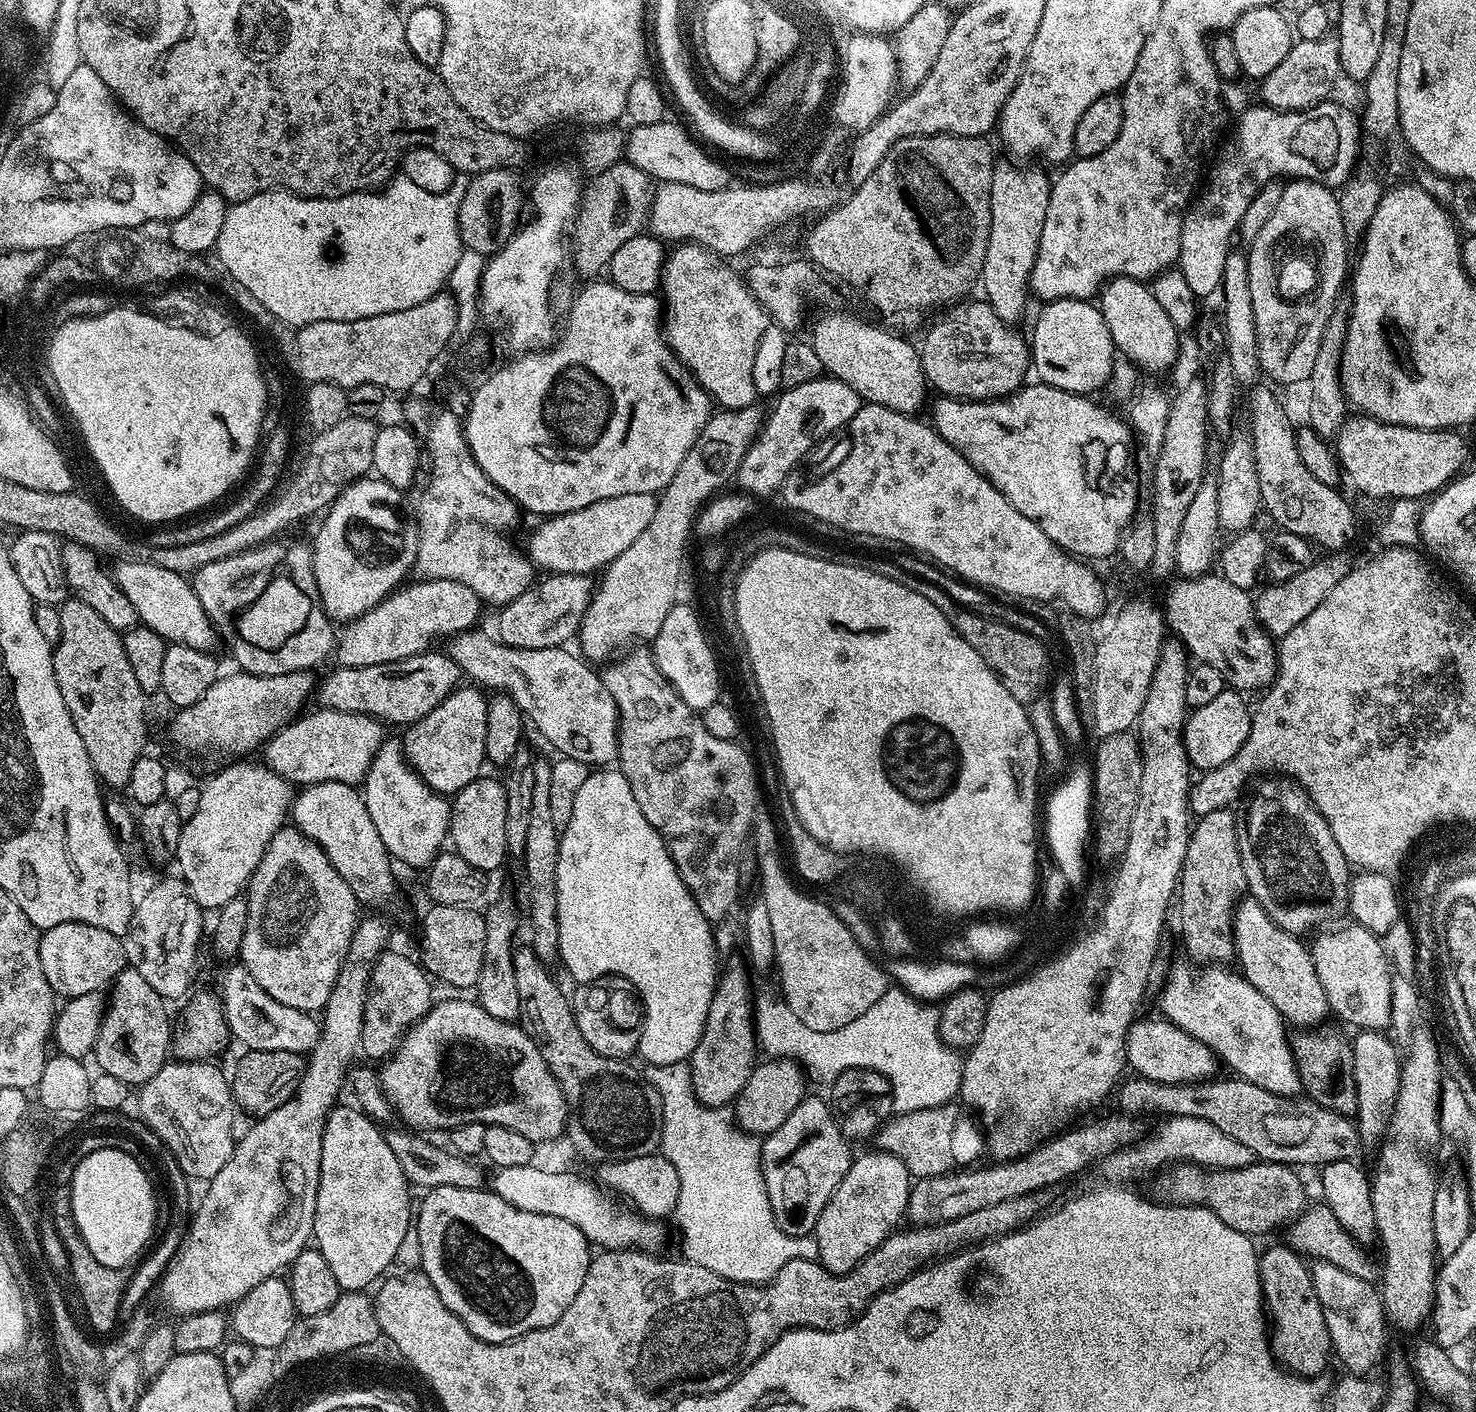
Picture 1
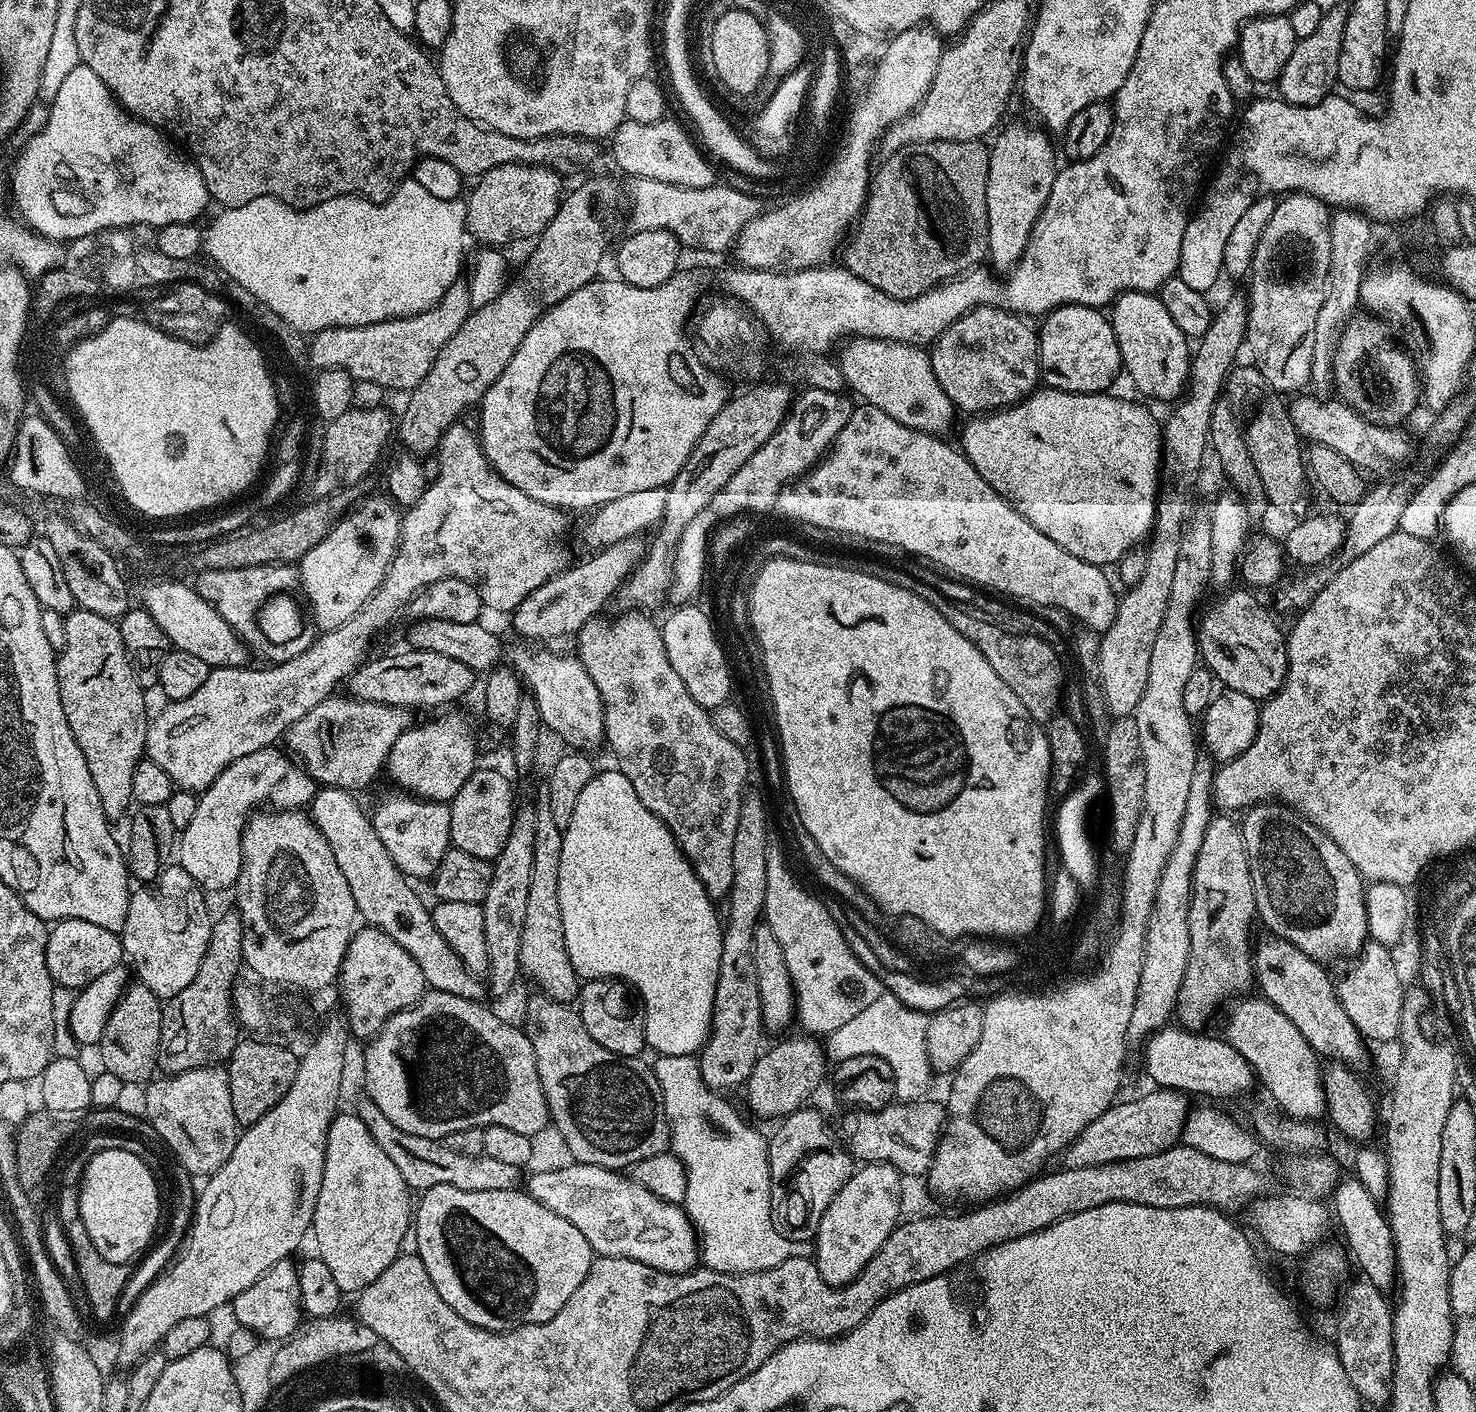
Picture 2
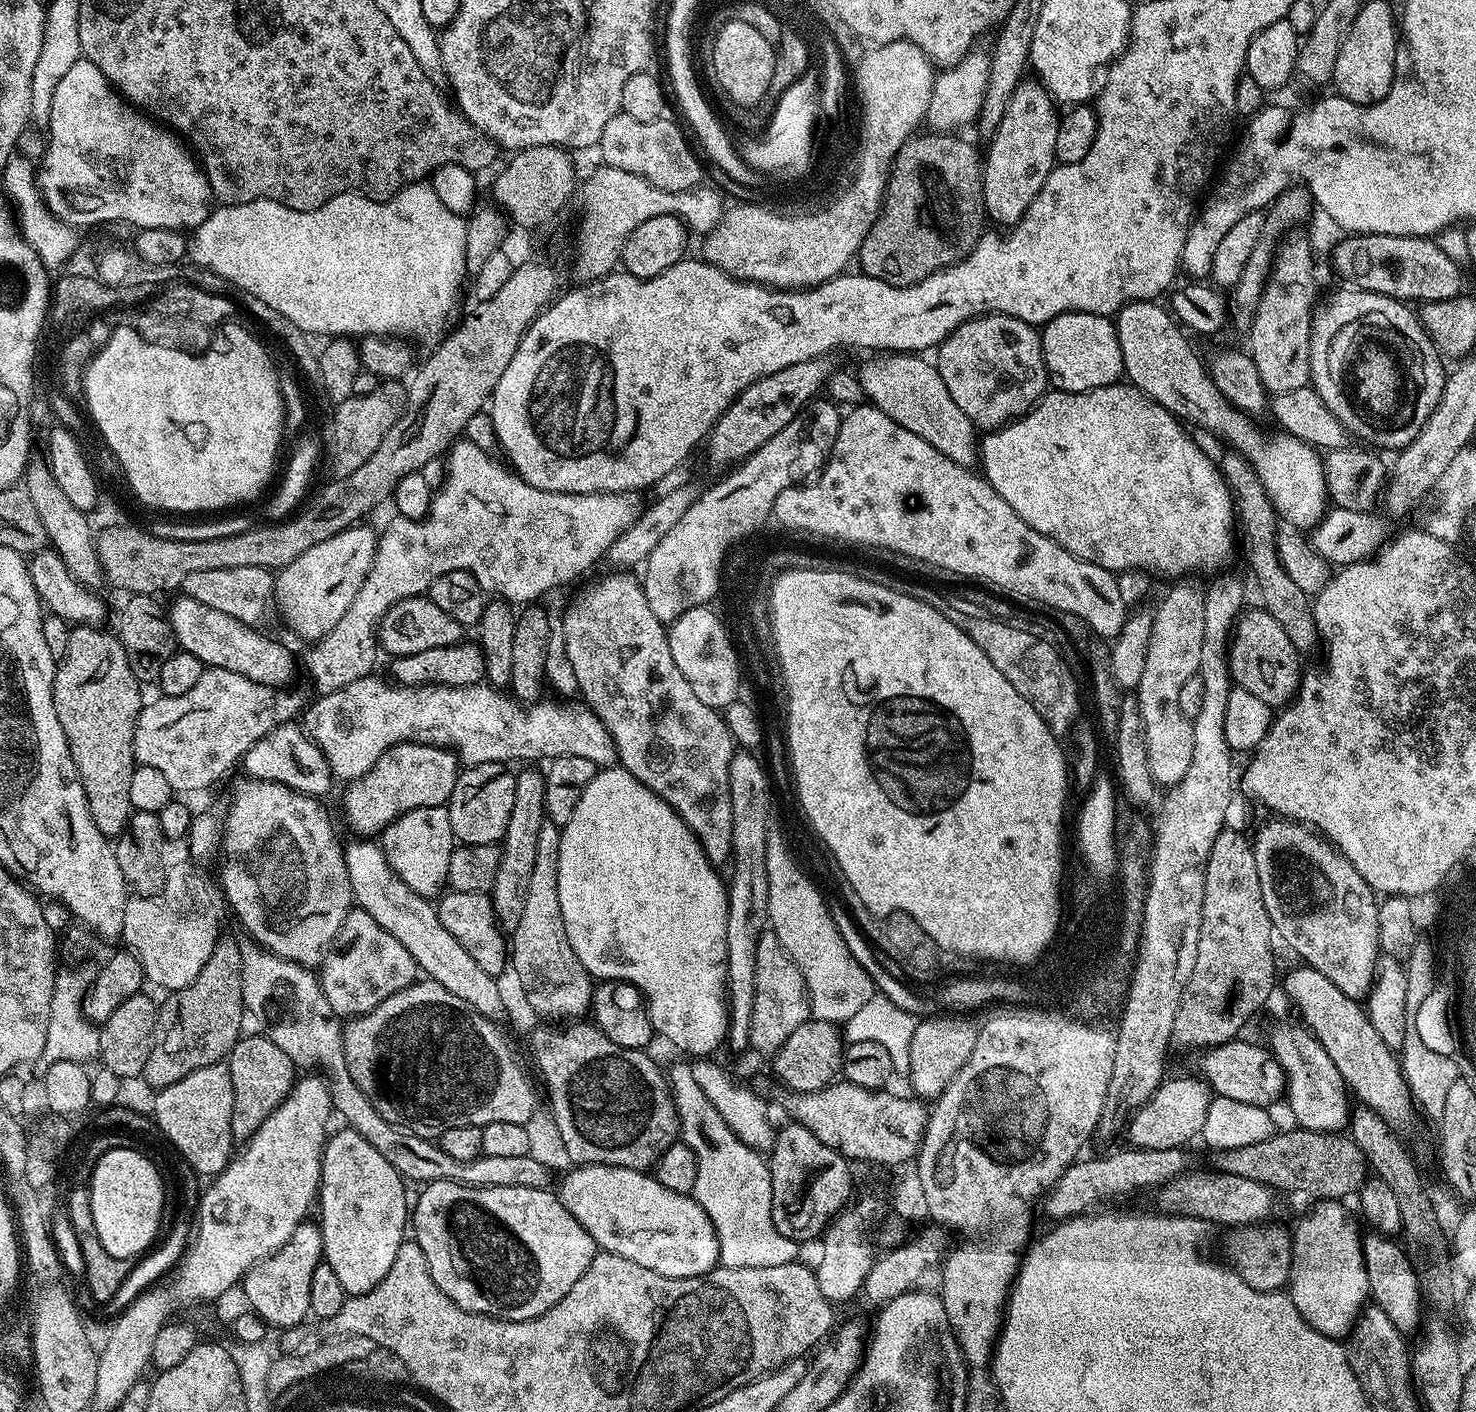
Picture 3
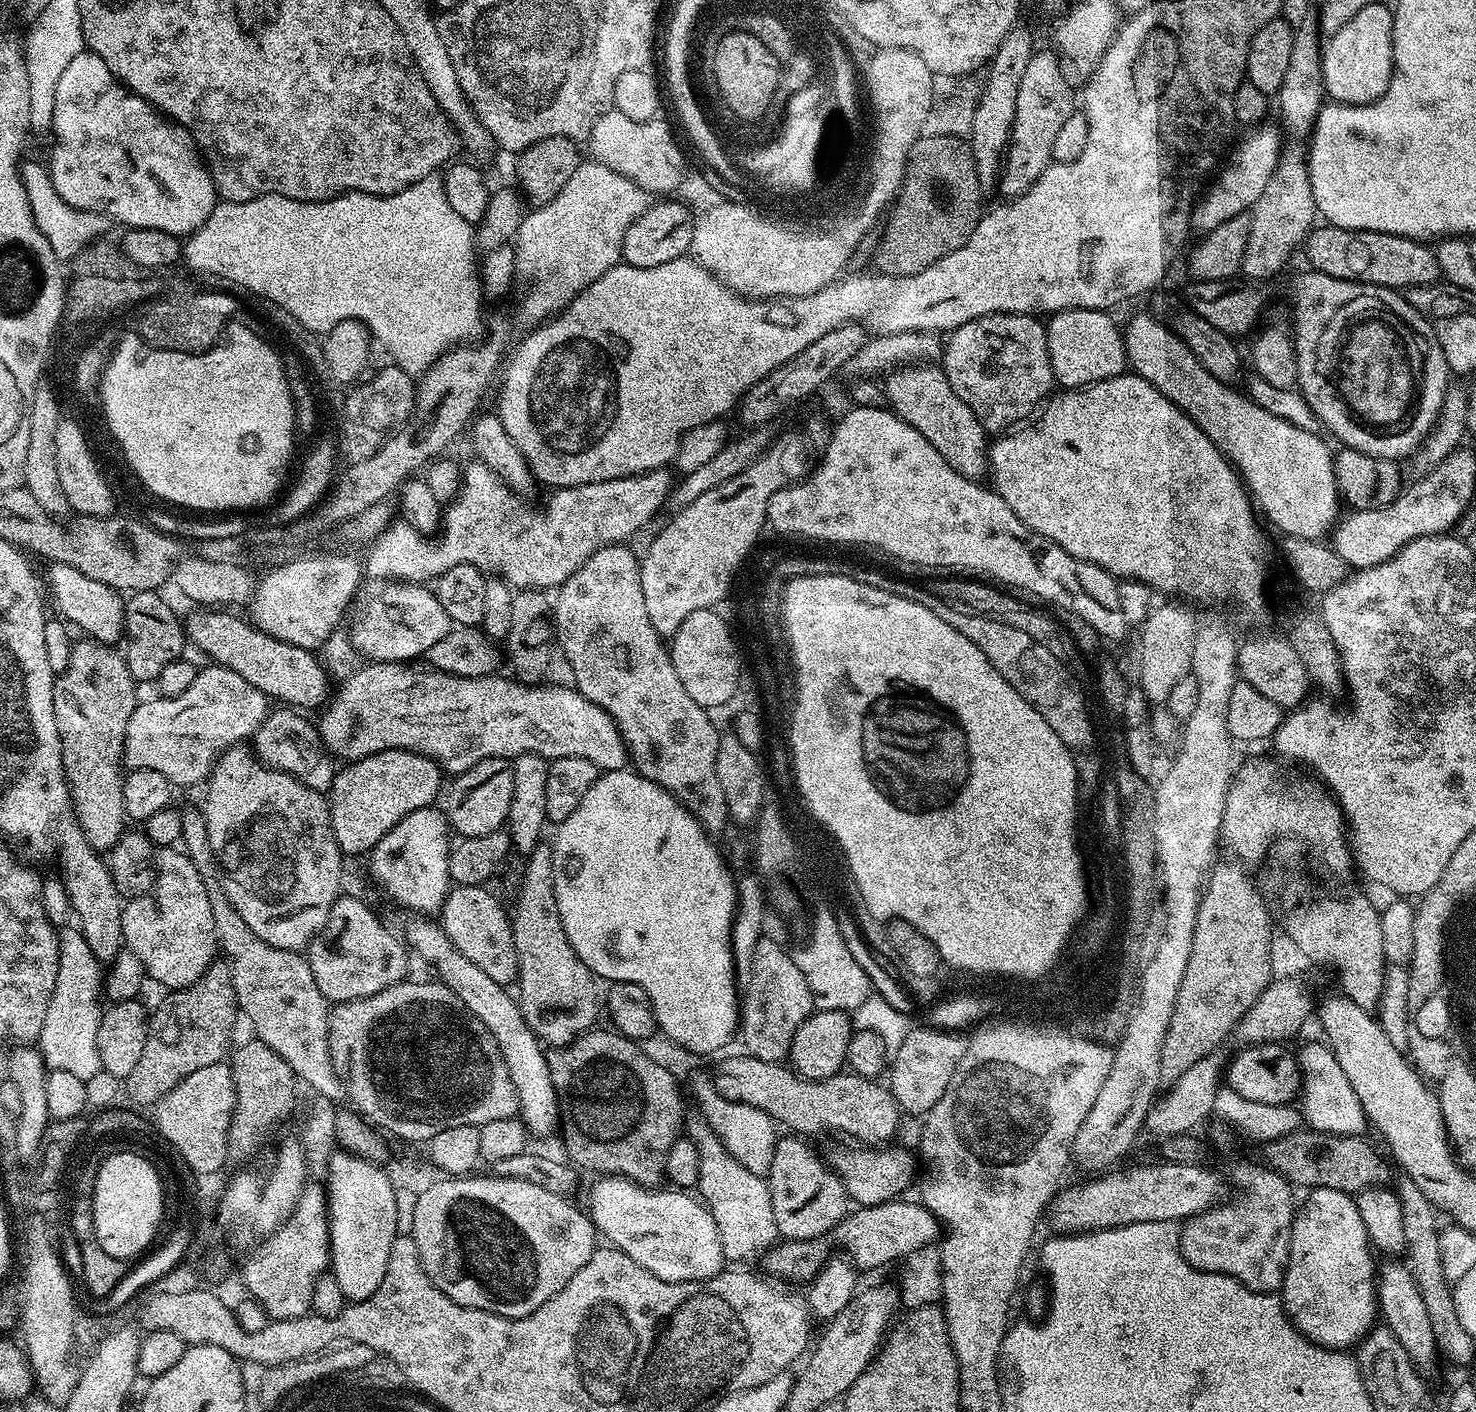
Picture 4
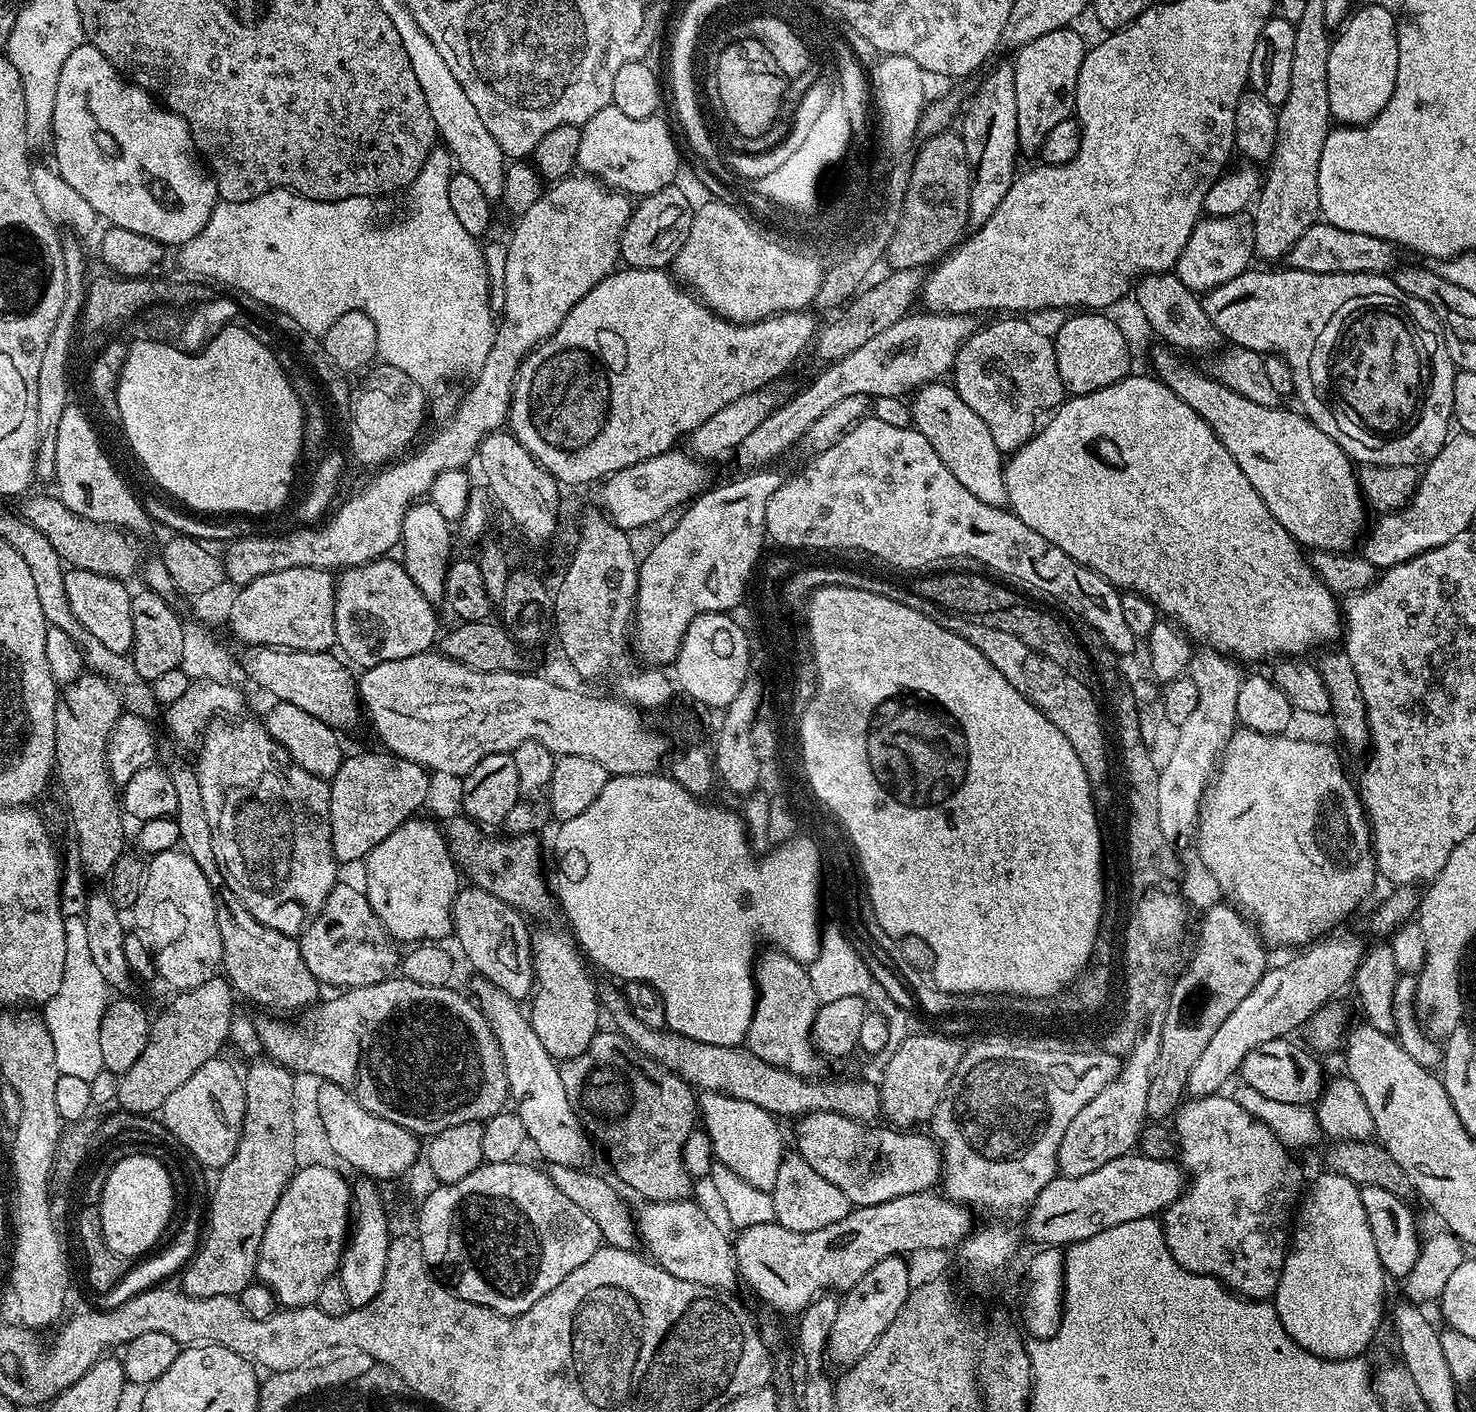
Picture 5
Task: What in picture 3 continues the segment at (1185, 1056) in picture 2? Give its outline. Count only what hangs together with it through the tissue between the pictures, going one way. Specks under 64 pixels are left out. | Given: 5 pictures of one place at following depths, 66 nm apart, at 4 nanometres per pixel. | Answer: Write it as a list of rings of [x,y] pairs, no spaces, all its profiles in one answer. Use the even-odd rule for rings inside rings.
[[[1237,1038],[1234,1040],[1225,1040],[1223,1044],[1214,1044],[1203,1053],[1204,1056],[1200,1060],[1200,1072],[1205,1085],[1215,1095],[1225,1096],[1226,1098],[1234,1098],[1236,1102],[1246,1102],[1247,1104],[1259,1104],[1261,1106],[1271,1105],[1271,1100],[1276,1100],[1285,1095],[1286,1085],[1284,1083],[1284,1071],[1276,1057],[1273,1056],[1265,1047],[1258,1048],[1251,1044],[1245,1038]]]

